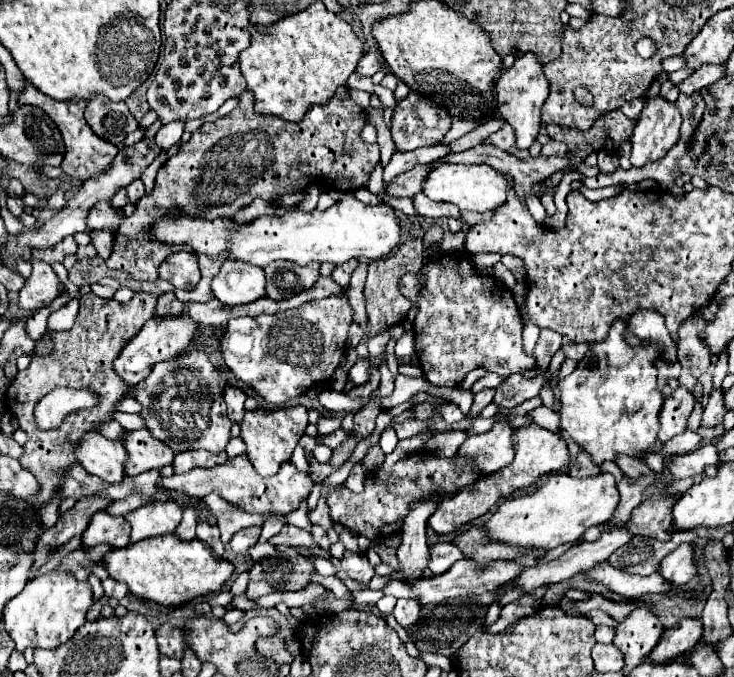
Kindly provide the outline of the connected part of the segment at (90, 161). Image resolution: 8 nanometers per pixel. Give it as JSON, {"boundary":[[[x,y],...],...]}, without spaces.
{"boundary":[[[27,83],[25,91],[19,95],[19,103],[21,105],[35,105],[39,109],[43,109],[59,127],[61,135],[63,135],[63,141],[65,141],[65,147],[67,147],[67,153],[65,153],[65,159],[63,159],[63,173],[69,177],[69,179],[75,179],[75,181],[85,181],[85,179],[91,179],[93,175],[99,175],[99,171],[105,171],[111,167],[115,155],[117,155],[117,147],[109,141],[103,141],[101,137],[93,135],[91,127],[87,125],[83,113],[85,113],[85,107],[87,103],[83,103],[81,99],[71,99],[71,101],[55,101],[55,99],[49,99],[47,95],[43,95],[41,91],[37,91],[35,87],[31,87],[31,83]]]}

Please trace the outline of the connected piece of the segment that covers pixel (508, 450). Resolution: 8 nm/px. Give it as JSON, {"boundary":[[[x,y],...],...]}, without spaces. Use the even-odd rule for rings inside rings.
{"boundary":[[[497,423],[489,433],[467,437],[457,453],[467,455],[477,471],[485,471],[485,475],[495,473],[515,457],[513,433],[507,423]]]}

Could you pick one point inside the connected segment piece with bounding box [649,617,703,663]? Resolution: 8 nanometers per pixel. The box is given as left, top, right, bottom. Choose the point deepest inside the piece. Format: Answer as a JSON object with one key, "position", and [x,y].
{"position":[676,640]}

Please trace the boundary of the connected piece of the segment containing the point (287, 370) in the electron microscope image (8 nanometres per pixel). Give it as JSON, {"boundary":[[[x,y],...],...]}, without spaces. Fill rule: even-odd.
{"boundary":[[[331,295],[325,299],[309,301],[303,307],[289,309],[277,315],[235,317],[227,323],[227,333],[221,341],[221,353],[235,377],[249,385],[271,407],[283,407],[291,399],[303,395],[309,387],[321,385],[331,379],[347,349],[347,331],[353,321],[353,309],[345,295]]]}

